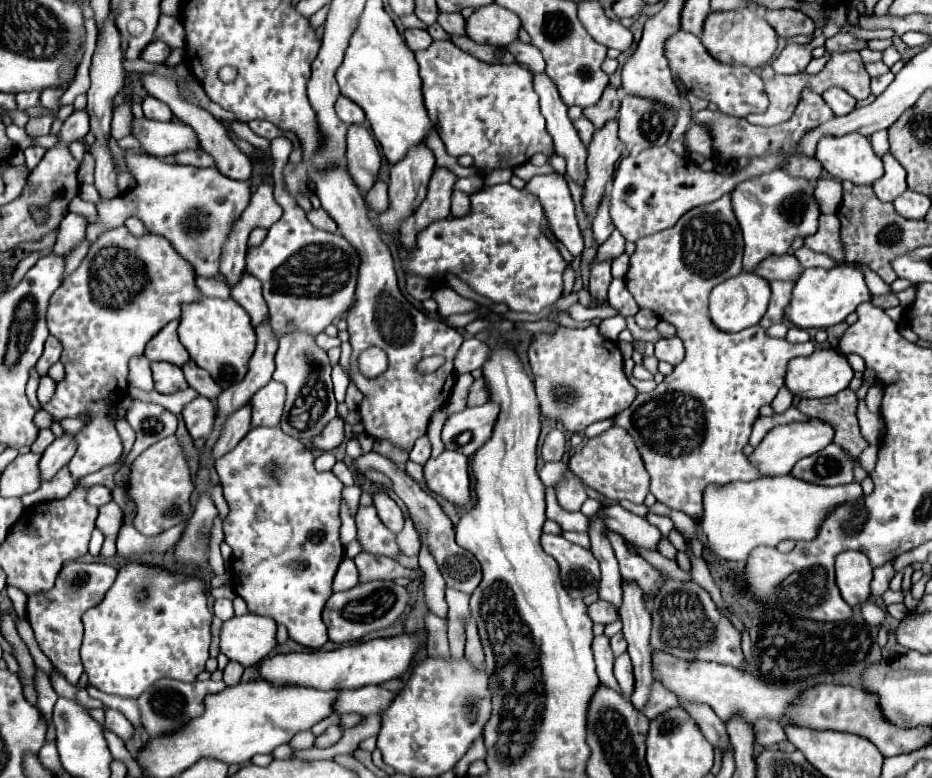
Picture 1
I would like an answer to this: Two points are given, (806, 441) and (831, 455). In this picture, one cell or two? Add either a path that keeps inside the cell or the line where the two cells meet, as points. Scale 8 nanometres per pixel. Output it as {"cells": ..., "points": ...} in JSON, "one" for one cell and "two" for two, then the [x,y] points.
{"cells":"two","points":[[791,473],[792,468],[802,458],[813,456],[820,452],[820,450],[823,450],[828,444],[833,443]]}

